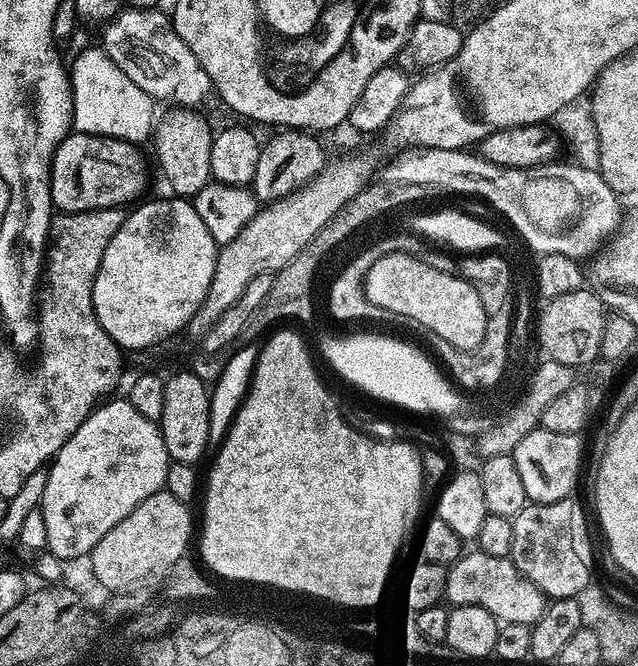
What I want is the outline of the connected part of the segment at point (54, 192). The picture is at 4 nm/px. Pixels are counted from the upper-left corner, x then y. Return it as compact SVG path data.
M75 130L68 133L64 137L62 143L56 147L56 152L52 155L52 165L49 169L50 174L50 194L52 195L53 209L65 212L85 212L86 210L98 210L99 208L118 208L127 204L130 200L135 201L140 191L148 184L148 168L144 165L144 156L140 153L141 149L129 142L129 140L119 140L118 138L110 138L109 136L95 136L94 134L86 134L85 132L77 132Z

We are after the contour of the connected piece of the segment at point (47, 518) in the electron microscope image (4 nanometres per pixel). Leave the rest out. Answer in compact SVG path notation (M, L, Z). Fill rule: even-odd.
M127 398L111 400L109 399L107 402L104 402L109 402L109 404L101 403L99 406L93 407L86 419L78 426L78 430L74 430L74 434L70 434L68 441L58 449L56 455L52 457L46 468L48 477L46 478L45 492L42 494L38 511L42 514L42 518L46 522L47 551L53 552L58 559L65 562L71 562L71 560L78 559L79 556L87 557L91 554L94 546L98 546L98 542L102 542L104 535L112 530L122 518L126 518L126 514L130 514L130 510L134 510L134 506L138 506L146 498L150 498L150 494L161 491L166 482L166 470L170 461L168 459L168 451L166 450L166 442L160 433L159 423L150 418L142 418L142 414L138 414L138 410L134 410L134 406Z

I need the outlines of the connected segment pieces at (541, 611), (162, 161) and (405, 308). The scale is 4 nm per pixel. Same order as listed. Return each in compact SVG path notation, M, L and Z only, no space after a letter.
M471 556L467 557L470 566L469 601L481 608L497 612L505 621L513 620L516 624L535 626L544 619L546 611L546 595L544 590L527 571L520 572L515 559L502 556Z
M170 108L161 119L157 119L153 127L152 143L154 142L156 160L173 191L171 193L180 198L196 196L211 181L210 146L214 134L207 122L198 115L200 114L196 112Z
M408 252L390 253L378 260L367 276L366 291L369 300L376 305L377 309L384 311L385 308L396 316L409 316L410 319L425 324L430 331L437 332L442 339L454 344L452 346L455 349L479 349L483 339L486 338L489 315L476 287L460 276L438 270L419 255Z

